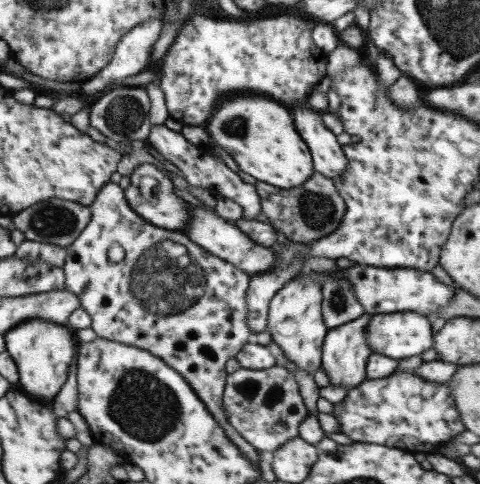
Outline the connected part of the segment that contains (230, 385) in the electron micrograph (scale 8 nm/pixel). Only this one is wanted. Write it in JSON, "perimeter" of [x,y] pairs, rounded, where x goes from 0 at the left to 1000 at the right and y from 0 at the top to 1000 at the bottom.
{"perimeter":[[[577,754],[550,764],[517,764],[498,758],[488,771],[471,773],[460,826],[475,876],[525,924],[542,932],[569,934],[602,907],[617,903],[621,882],[640,855],[613,777],[594,758]]]}

